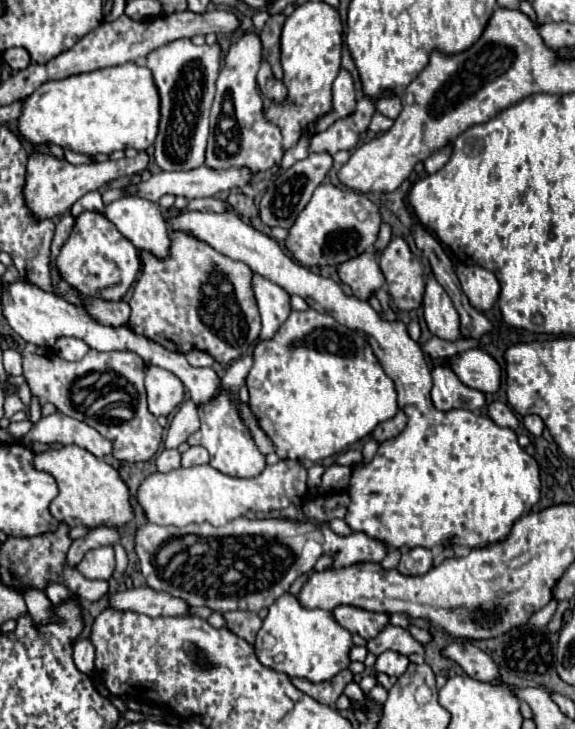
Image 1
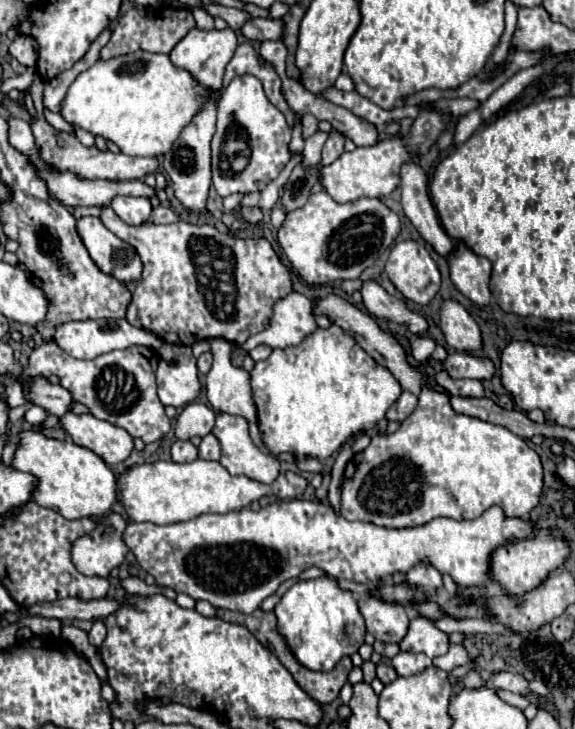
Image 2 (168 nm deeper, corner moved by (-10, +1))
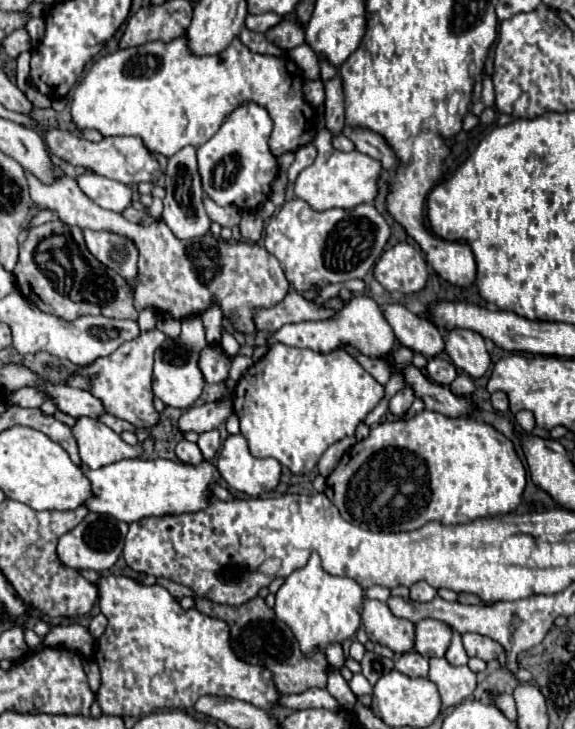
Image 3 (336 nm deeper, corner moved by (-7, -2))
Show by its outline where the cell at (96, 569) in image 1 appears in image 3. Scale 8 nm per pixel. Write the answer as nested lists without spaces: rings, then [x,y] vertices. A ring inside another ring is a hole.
[[[91,512],[89,516],[85,516],[85,520],[77,528],[73,528],[71,532],[67,532],[67,534],[63,534],[59,538],[59,544],[57,544],[59,560],[63,564],[75,568],[75,570],[105,572],[121,556],[127,530],[129,530],[127,522],[121,522],[121,520],[117,520],[113,516],[107,516],[107,514],[95,514],[95,512]]]

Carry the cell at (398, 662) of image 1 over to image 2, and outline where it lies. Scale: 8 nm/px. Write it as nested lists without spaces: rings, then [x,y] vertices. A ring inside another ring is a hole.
[[[398,653],[392,659],[392,667],[396,669],[398,675],[408,677],[408,675],[418,675],[424,669],[432,667],[432,659],[424,657],[424,653],[418,653],[418,655],[416,653]]]

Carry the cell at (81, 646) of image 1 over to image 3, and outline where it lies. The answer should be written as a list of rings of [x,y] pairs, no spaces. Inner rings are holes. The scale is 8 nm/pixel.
[[[99,614],[99,616],[95,616],[95,618],[91,620],[91,624],[89,624],[89,634],[97,640],[97,638],[103,634],[105,626],[107,626],[107,620],[105,620],[103,614]]]

